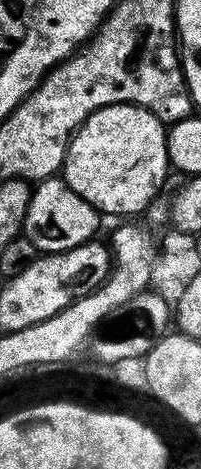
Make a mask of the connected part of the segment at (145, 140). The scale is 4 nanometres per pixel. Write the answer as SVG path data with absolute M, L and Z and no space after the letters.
M109 104L100 110L96 110L92 115L80 125L77 132L70 137L70 148L66 151L66 163L64 165L64 179L66 185L76 194L80 194L80 198L84 198L84 202L88 202L91 206L98 209L99 213L110 216L126 216L122 218L134 218L134 215L145 213L146 208L153 202L154 197L163 191L162 183L166 180L166 172L168 173L168 161L166 159L166 133L167 125L163 124L147 108L139 108L136 104Z

